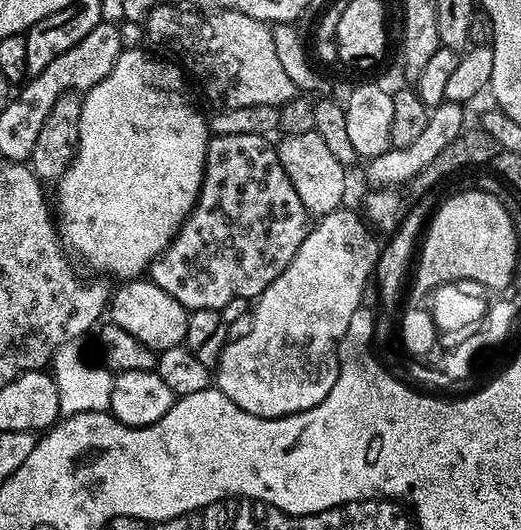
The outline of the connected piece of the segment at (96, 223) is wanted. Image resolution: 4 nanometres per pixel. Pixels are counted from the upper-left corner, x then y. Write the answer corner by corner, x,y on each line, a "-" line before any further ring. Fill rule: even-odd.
125,48
122,49
121,55
115,60
115,68
111,68
111,72
107,76
103,76
103,80
99,80
99,84
95,84
89,91
86,91
83,96
83,101
81,104
81,119
79,120
79,132
77,133
77,148
73,156
73,161
70,162
68,169
65,169
64,172
56,179
55,185
57,185
57,206
55,202
55,230
61,233
61,238
90,266
93,270
102,270
105,274
114,274
115,277
121,278
117,280
137,280
142,277
141,274
150,269
158,261
157,258
165,249
169,246
169,241
177,234
177,229
185,222
185,217
192,215
194,213
195,207
199,201
199,195
201,193
201,181
205,175
205,153
209,147
209,140
211,137
211,131
207,125
206,115
197,114
195,107
189,103
189,98
185,95
185,78
186,75
182,73
180,69
176,70
173,66
168,66
165,62
156,62
153,58
145,58
144,49
141,48

